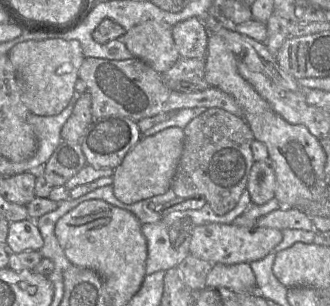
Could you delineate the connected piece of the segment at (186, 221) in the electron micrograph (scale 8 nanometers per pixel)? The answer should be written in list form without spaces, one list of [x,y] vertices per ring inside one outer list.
[[[247,188],[243,191],[236,207],[224,215],[217,215],[209,204],[205,204],[200,210],[176,211],[164,216],[159,222],[142,224],[141,230],[147,241],[148,256],[146,260],[146,274],[150,275],[159,271],[167,271],[178,265],[190,254],[191,237],[186,237],[184,242],[178,247],[174,247],[179,231],[186,231],[191,235],[192,230],[197,225],[207,223],[232,224],[233,220],[241,216],[252,204]]]

